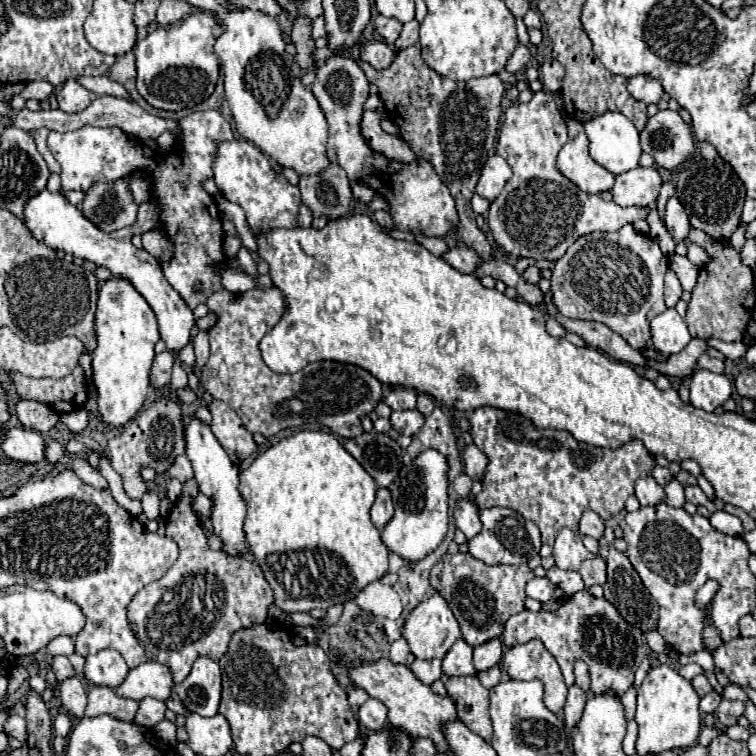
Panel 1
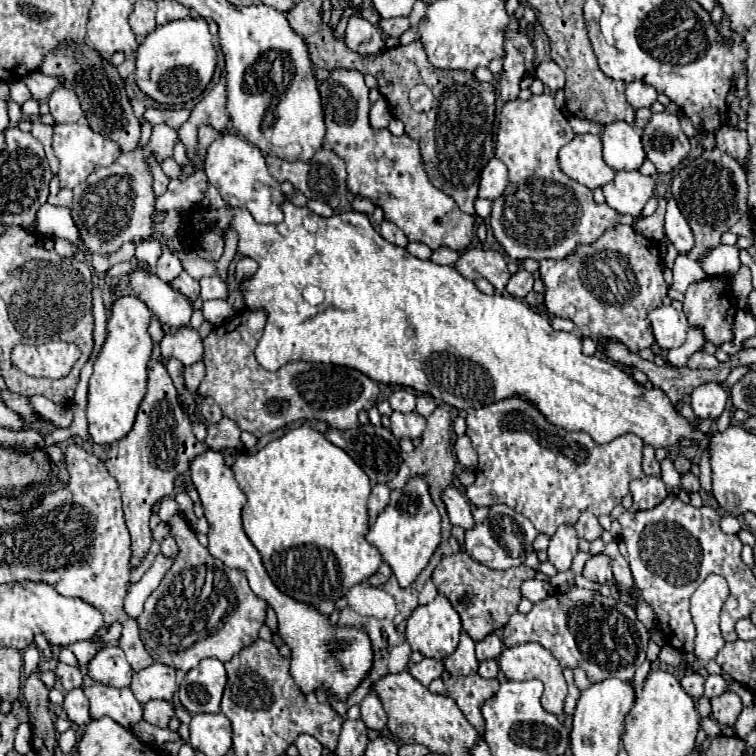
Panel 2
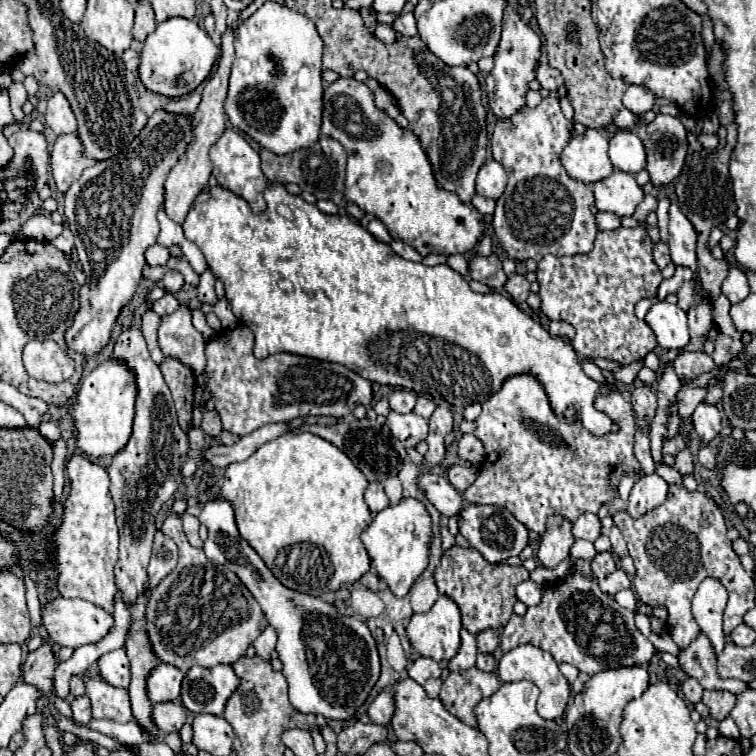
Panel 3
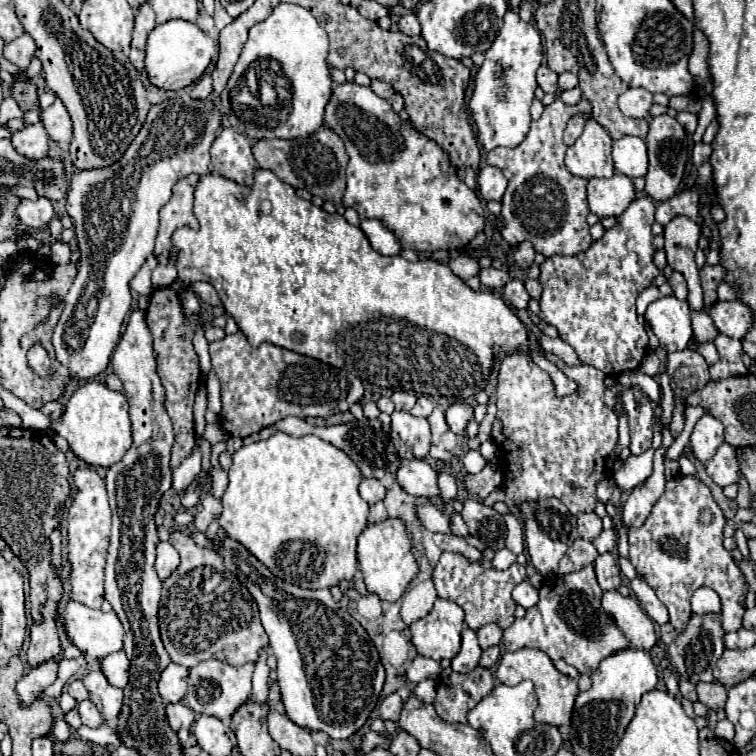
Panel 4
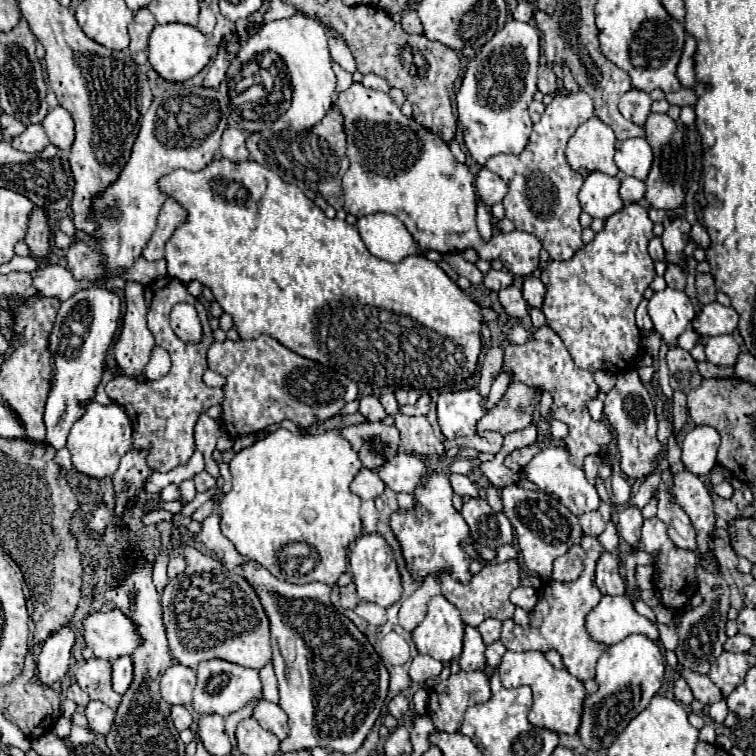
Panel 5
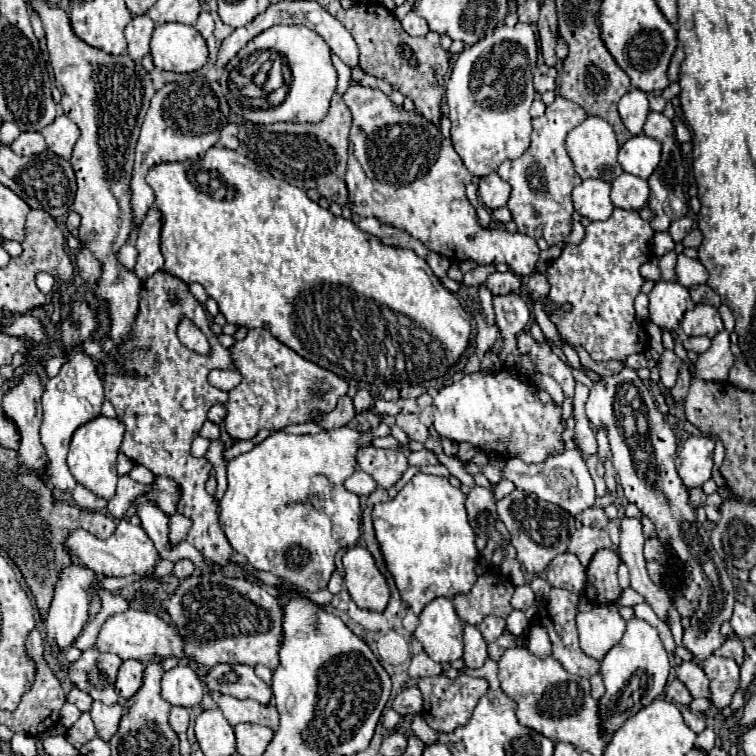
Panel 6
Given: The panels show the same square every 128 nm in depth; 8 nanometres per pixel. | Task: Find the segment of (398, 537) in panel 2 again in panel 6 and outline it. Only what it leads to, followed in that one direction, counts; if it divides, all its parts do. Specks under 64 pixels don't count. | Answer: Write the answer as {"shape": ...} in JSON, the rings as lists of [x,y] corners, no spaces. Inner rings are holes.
{"shape":[[[356,544],[342,556],[346,568],[346,588],[360,608],[382,612],[390,600],[390,586],[364,544]]]}

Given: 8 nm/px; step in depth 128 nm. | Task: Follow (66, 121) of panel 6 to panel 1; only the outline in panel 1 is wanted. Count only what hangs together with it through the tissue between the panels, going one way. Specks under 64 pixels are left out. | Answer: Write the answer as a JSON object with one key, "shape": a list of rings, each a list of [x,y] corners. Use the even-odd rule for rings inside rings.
{"shape":[[[68,80],[58,90],[56,100],[60,104],[60,110],[74,114],[74,112],[82,112],[92,102],[92,96],[90,96],[90,92],[78,80]]]}

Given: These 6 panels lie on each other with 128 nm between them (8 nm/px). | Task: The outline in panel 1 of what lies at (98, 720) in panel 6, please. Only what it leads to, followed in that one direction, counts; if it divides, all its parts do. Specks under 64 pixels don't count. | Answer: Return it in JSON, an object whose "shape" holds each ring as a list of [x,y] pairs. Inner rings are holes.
{"shape":[[[72,676],[72,678],[66,678],[66,680],[58,682],[58,694],[60,694],[62,706],[68,714],[72,714],[74,718],[84,716],[86,690],[84,690],[84,684],[80,682],[78,676]]]}

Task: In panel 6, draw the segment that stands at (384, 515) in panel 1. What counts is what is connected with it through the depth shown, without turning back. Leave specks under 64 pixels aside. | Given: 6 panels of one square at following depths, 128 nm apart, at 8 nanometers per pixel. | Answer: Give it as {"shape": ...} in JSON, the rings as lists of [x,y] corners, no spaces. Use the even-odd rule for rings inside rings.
{"shape":[[[356,470],[346,482],[344,482],[344,486],[350,490],[350,492],[354,492],[354,494],[358,494],[358,496],[370,496],[374,490],[376,490],[376,482],[374,482],[374,478],[370,476],[370,474],[366,474],[364,470]]]}

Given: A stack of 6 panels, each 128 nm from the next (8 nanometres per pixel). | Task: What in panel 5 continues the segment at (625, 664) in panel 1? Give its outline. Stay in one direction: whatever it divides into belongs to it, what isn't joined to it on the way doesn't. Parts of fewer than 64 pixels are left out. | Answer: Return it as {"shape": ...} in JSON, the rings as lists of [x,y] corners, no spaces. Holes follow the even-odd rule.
{"shape":[[[592,576],[592,586],[562,586],[562,582],[546,582],[538,594],[536,606],[528,612],[528,626],[516,626],[514,620],[506,620],[502,624],[500,640],[508,650],[514,652],[556,650],[564,660],[566,670],[574,678],[582,682],[590,680],[594,678],[596,660],[608,648],[606,644],[592,640],[586,630],[586,614],[600,602],[600,598],[602,594],[594,584],[594,576]]]}

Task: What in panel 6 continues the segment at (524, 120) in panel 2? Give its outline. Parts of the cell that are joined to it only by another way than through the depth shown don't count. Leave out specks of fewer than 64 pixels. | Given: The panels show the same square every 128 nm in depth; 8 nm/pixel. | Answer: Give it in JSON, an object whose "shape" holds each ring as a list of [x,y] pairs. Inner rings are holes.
{"shape":[[[556,96],[556,100],[546,106],[544,116],[532,120],[534,132],[528,150],[516,160],[502,162],[496,170],[496,174],[512,186],[512,194],[506,206],[512,212],[512,220],[516,222],[518,232],[528,234],[532,238],[544,238],[550,246],[558,248],[566,246],[566,238],[572,230],[574,206],[570,192],[582,182],[566,152],[564,138],[572,128],[582,124],[586,116],[588,114],[582,106],[572,100],[564,100],[562,96]]]}

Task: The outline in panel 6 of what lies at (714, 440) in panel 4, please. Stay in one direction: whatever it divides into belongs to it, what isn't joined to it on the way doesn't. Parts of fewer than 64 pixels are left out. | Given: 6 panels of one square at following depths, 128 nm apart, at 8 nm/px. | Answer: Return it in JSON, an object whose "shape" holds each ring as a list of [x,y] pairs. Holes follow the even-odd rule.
{"shape":[[[688,436],[688,440],[682,444],[676,458],[676,470],[688,488],[702,486],[710,478],[714,446],[716,442],[708,436]]]}

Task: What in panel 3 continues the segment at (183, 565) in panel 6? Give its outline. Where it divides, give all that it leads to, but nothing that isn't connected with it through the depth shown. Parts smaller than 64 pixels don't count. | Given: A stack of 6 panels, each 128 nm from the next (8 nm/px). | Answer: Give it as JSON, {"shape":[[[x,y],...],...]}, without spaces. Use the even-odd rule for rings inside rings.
{"shape":[[[156,532],[152,558],[148,564],[148,586],[150,588],[158,586],[158,582],[176,568],[176,560],[178,560],[176,544],[170,538],[166,538],[162,532]]]}

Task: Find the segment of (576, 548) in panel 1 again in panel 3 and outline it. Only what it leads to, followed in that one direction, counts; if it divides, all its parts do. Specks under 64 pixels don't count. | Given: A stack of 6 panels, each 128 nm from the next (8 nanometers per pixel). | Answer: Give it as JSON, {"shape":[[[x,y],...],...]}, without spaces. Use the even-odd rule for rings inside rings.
{"shape":[[[550,516],[548,528],[542,534],[536,558],[544,568],[556,568],[560,562],[570,558],[570,548],[574,544],[572,524],[562,516]]]}

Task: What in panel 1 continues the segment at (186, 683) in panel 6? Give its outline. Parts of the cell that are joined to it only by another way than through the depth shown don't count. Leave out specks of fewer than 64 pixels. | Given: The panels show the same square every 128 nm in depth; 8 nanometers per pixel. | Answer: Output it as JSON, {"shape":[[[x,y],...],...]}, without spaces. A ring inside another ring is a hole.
{"shape":[[[148,660],[126,674],[124,682],[116,688],[116,694],[122,698],[132,698],[136,702],[146,696],[152,696],[156,700],[168,700],[172,684],[174,682],[168,668],[160,662]]]}

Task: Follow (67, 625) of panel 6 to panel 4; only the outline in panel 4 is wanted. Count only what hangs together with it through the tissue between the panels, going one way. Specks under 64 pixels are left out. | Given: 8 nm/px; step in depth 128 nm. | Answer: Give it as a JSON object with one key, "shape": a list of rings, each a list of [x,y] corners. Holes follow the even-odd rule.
{"shape":[[[50,660],[40,664],[40,668],[32,668],[28,676],[22,676],[16,684],[20,706],[30,706],[36,698],[40,698],[44,690],[56,680],[56,672],[58,672],[58,660]]]}

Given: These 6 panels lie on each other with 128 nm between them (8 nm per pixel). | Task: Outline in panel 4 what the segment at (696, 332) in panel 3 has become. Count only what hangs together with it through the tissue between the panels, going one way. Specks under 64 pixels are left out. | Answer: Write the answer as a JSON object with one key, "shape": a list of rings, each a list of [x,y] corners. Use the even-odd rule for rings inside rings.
{"shape":[[[676,216],[670,220],[670,224],[664,226],[664,238],[666,238],[666,256],[668,256],[668,266],[672,270],[678,270],[684,274],[688,282],[688,306],[690,310],[704,310],[704,294],[700,286],[700,276],[698,276],[698,266],[694,262],[694,252],[698,248],[698,238],[700,238],[700,228],[694,220],[686,216]]]}

